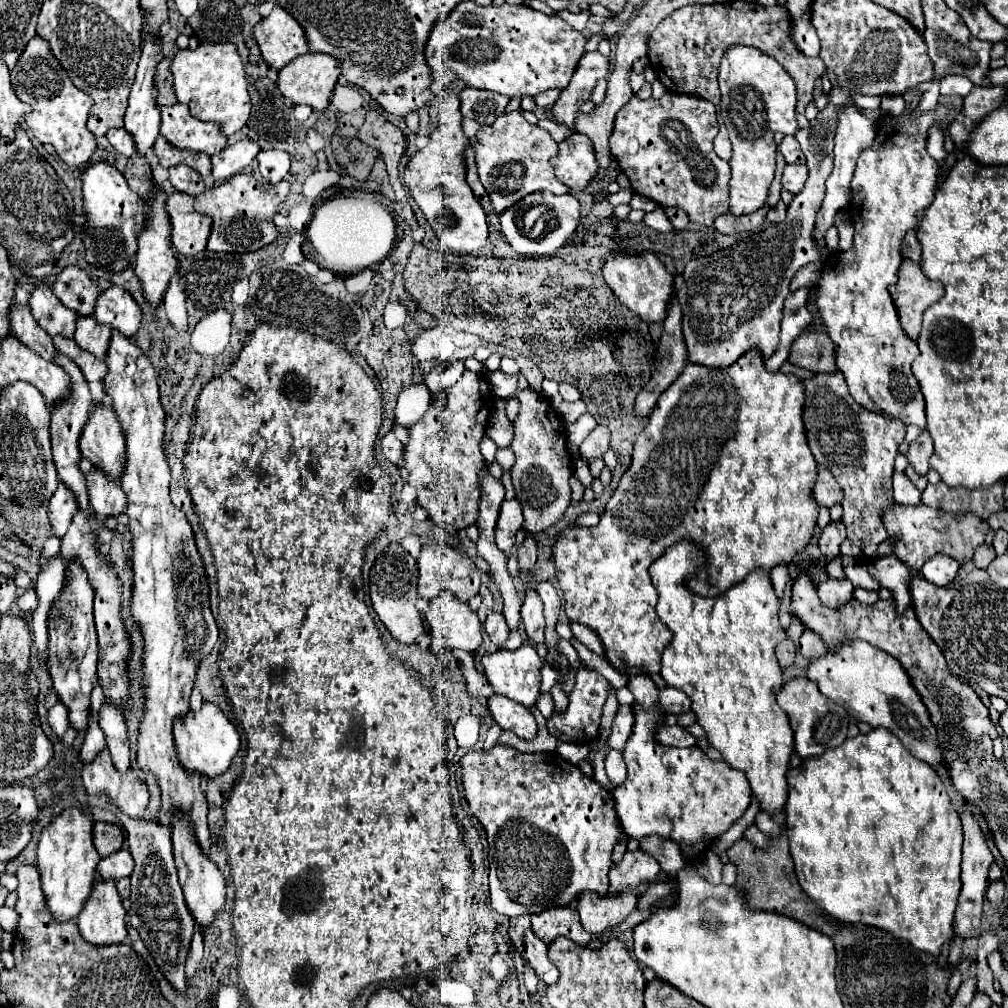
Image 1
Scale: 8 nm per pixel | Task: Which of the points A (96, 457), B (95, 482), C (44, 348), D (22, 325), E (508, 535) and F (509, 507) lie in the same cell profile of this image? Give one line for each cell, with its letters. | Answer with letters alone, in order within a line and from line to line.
A
B
C D
E F

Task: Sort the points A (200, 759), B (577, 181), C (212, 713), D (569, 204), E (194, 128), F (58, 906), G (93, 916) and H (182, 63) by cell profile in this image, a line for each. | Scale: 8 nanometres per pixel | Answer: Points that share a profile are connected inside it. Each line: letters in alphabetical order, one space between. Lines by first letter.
A C
B
D
E
F
G
H

